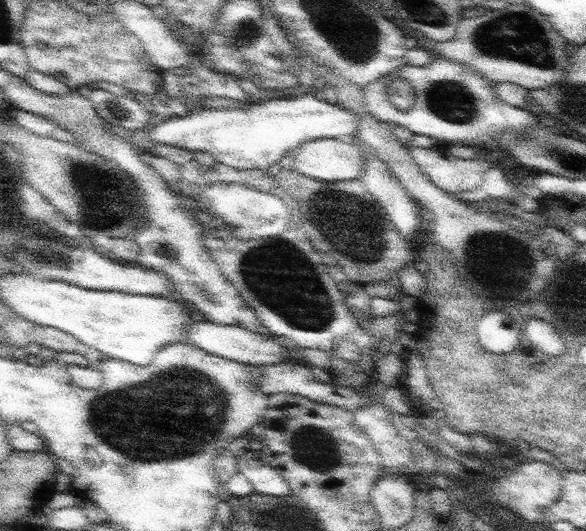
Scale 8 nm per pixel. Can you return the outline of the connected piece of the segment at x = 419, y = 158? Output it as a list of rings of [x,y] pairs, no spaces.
[[[410,147],[414,160],[442,190],[456,195],[463,190],[477,189],[492,164],[475,158],[464,160],[459,156],[444,156],[440,150]]]

